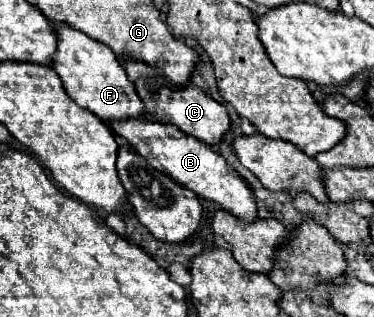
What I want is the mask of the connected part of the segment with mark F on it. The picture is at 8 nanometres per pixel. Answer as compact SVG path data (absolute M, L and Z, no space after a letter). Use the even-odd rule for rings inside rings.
M53 23L53 29L59 39L57 39L57 51L53 53L51 67L61 77L67 95L77 105L89 109L105 123L111 123L113 119L131 119L143 115L143 101L135 93L135 87L131 87L131 81L127 79L121 61L107 45L67 25Z

